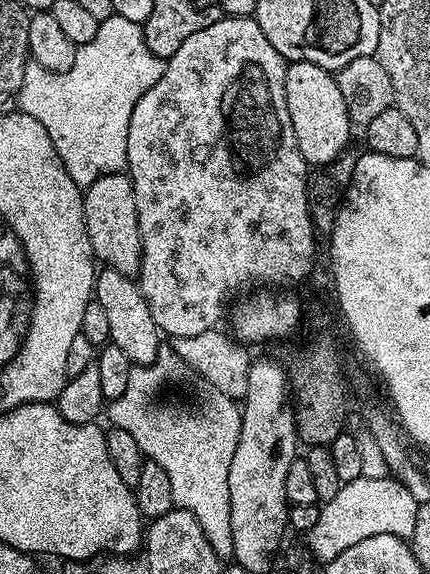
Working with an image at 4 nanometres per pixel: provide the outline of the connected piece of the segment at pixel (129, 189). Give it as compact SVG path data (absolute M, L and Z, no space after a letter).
M126 172L104 174L84 189L82 205L84 226L88 230L88 242L94 251L95 261L112 270L120 270L120 274L125 276L137 277L142 271L142 239L140 222L136 218L134 184L129 175Z

